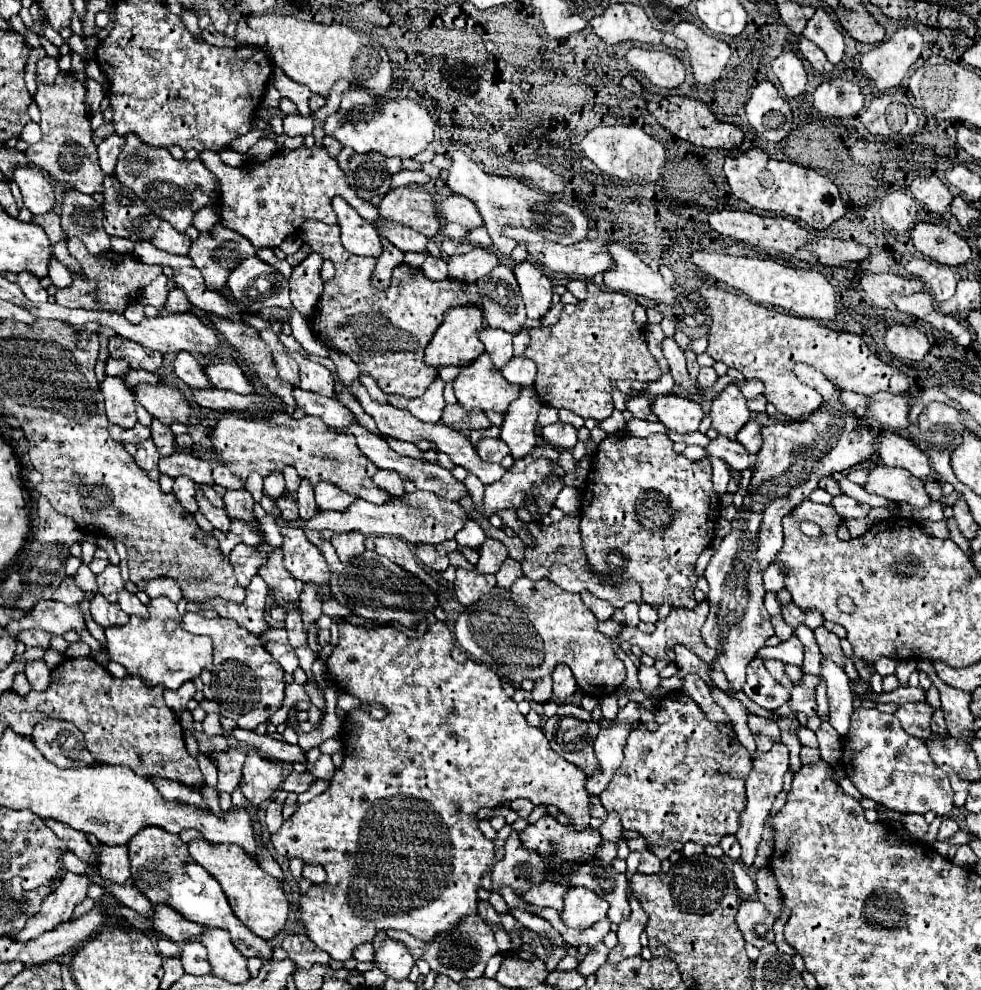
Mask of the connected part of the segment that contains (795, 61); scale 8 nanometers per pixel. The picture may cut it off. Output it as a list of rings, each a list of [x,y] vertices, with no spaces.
[[[781,52],[773,60],[773,72],[783,86],[783,92],[789,98],[795,98],[795,96],[805,92],[807,72],[805,72],[805,66],[803,66],[801,58],[795,52]]]

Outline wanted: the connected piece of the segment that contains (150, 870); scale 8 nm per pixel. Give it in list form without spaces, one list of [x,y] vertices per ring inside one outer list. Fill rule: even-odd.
[[[151,826],[135,834],[135,838],[131,838],[127,848],[129,848],[129,860],[131,860],[133,886],[141,894],[145,894],[153,904],[167,904],[175,908],[179,914],[183,914],[187,920],[199,922],[207,928],[227,930],[231,934],[233,944],[247,958],[263,956],[271,960],[273,946],[267,940],[251,934],[251,930],[233,914],[219,882],[215,882],[215,878],[207,874],[203,866],[193,862],[193,858],[187,852],[187,844],[179,838],[179,834],[169,834],[163,828]]]

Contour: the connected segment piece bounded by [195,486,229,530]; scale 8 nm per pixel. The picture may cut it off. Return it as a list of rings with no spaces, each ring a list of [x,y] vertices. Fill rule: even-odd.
[[[197,486],[197,504],[199,504],[199,510],[205,514],[205,518],[213,524],[213,528],[219,528],[219,530],[227,530],[229,526],[229,518],[223,510],[211,506],[211,502],[207,498],[203,498],[203,492],[201,492],[201,486]]]

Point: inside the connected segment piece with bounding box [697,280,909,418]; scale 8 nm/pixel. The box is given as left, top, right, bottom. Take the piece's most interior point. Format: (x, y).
(764, 344)

